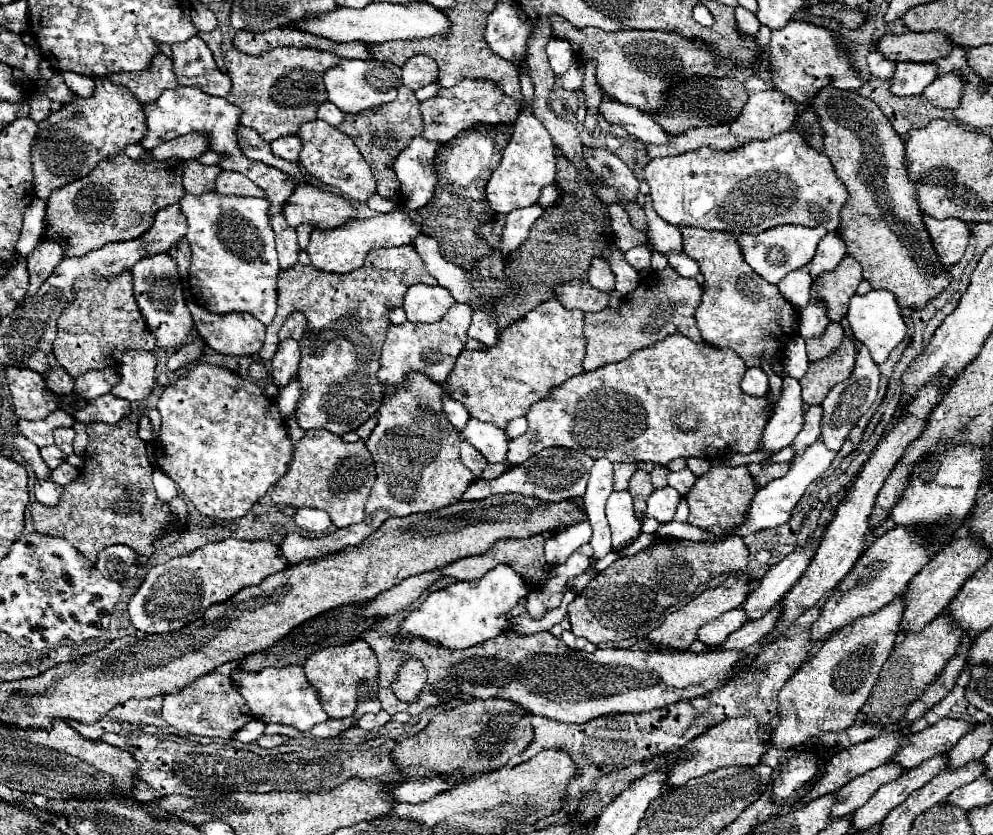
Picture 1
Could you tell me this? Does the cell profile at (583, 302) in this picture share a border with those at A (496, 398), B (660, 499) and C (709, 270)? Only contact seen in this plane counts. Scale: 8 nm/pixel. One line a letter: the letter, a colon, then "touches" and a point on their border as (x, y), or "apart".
A: touches (568, 308)
B: apart
C: apart

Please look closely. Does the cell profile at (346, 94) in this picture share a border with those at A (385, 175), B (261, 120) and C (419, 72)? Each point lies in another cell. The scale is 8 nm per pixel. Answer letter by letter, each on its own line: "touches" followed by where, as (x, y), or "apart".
A: touches (377, 107)
B: touches (323, 79)
C: touches (401, 77)

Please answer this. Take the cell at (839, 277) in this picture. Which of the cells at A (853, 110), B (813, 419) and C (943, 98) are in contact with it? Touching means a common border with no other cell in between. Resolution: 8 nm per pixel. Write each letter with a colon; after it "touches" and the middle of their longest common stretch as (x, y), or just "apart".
A: touches (858, 263)
B: apart
C: apart

